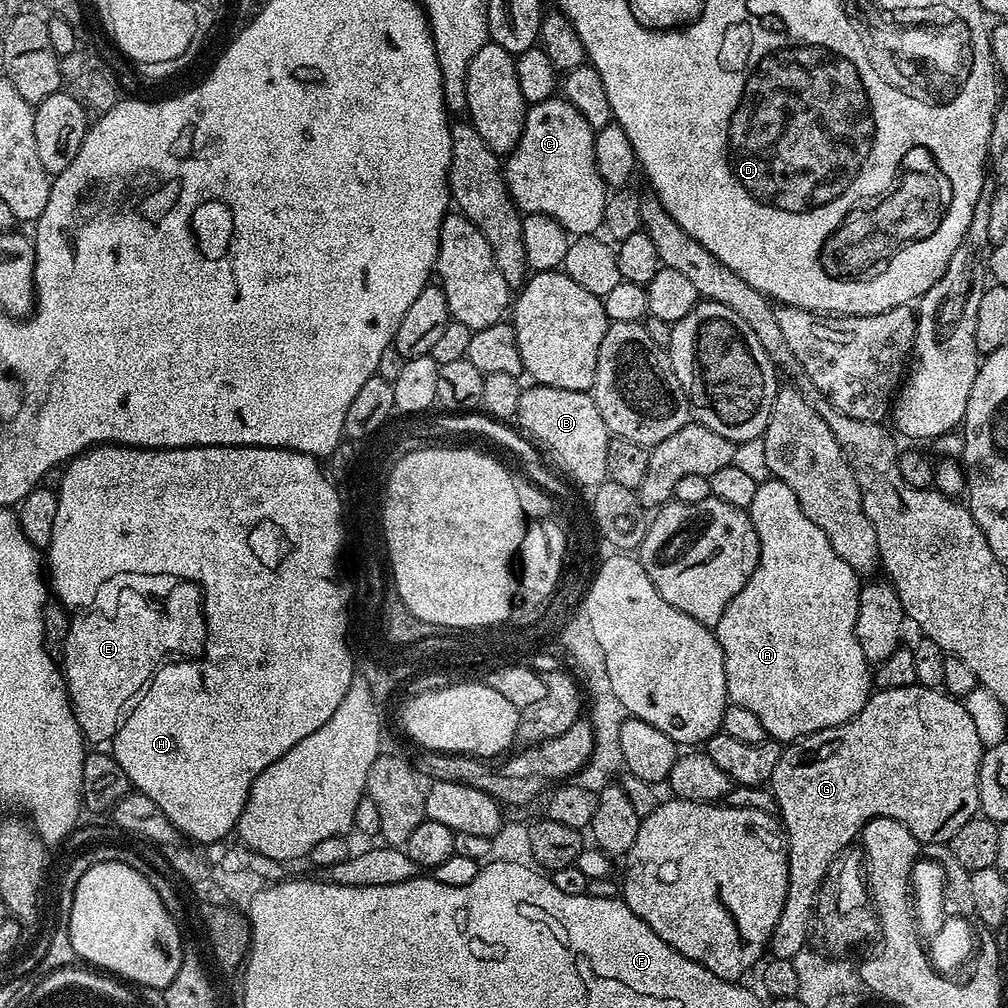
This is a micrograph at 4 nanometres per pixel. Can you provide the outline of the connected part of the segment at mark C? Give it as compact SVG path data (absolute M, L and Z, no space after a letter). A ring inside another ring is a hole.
M563 95L531 105L524 114L520 141L502 164L508 195L517 209L524 214L546 214L573 237L599 233L610 192L596 170L595 140L590 122Z

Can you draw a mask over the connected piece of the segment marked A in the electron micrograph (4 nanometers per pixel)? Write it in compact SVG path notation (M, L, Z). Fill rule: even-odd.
M771 478L764 483L757 483L750 515L752 529L758 534L758 542L760 543L758 566L754 570L754 574L750 574L746 586L742 586L742 590L730 602L730 606L726 606L726 614L722 614L722 622L716 624L714 631L724 659L729 701L738 706L746 706L746 710L751 710L762 721L762 726L766 726L769 737L773 741L795 742L804 736L833 728L854 718L854 714L858 714L858 710L862 710L862 706L873 691L874 676L870 671L868 660L862 654L860 639L856 637L858 598L860 597L862 580L854 570L850 570L850 566L846 566L846 562L842 562L842 558L838 558L838 554L834 554L834 546L830 546L830 538L826 538L826 534L822 534L822 530L818 530L818 526L814 526L814 522L810 522L810 518L806 518L798 498L795 497L794 490L790 486L784 485L780 480Z

